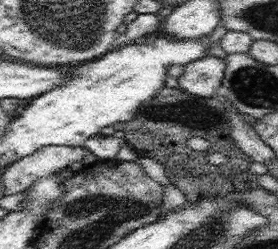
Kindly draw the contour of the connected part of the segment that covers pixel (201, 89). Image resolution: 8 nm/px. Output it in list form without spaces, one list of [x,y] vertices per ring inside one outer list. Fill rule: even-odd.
[[[206,56],[184,66],[182,75],[177,79],[184,91],[200,97],[214,96],[222,86],[227,63],[216,56]]]

